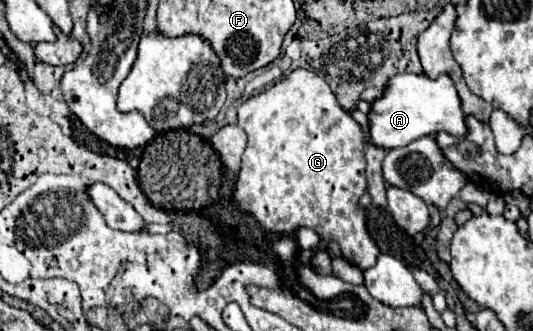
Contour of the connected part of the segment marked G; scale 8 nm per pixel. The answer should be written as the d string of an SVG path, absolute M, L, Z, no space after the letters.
M295 69L291 75L275 83L271 89L249 97L237 109L237 125L247 133L249 145L243 153L235 201L251 213L267 231L291 235L297 227L311 227L325 241L337 241L343 257L359 269L375 265L379 249L365 227L365 213L359 209L359 199L367 191L365 181L365 133L359 123L337 103L333 91L313 71Z

